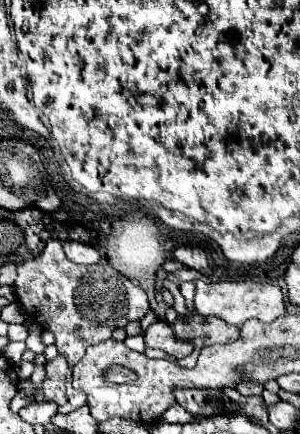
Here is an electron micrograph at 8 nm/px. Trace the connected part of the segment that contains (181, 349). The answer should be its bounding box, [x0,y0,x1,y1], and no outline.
[145,320,193,358]

